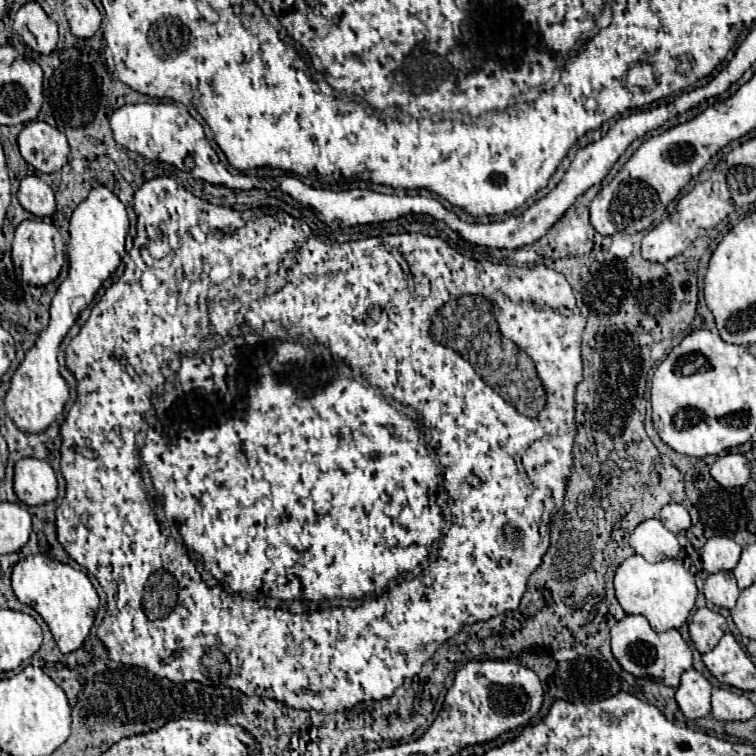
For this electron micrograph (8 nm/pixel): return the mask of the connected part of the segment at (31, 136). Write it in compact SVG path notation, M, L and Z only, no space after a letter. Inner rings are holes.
M31 121L17 137L23 159L41 173L55 173L69 161L67 137L43 121Z

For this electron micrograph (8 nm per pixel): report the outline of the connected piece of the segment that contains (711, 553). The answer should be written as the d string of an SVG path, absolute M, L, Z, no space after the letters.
M711 537L703 547L703 567L707 573L731 571L741 555L741 547L729 537Z

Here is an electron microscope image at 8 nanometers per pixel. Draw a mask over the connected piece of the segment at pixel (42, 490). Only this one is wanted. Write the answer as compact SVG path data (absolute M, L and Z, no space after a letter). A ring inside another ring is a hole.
M21 459L15 465L15 493L25 505L45 505L57 497L57 477L41 459Z

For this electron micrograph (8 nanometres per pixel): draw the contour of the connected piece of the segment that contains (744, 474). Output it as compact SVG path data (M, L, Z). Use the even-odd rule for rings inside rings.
M727 453L711 465L711 475L723 487L741 487L751 477L751 463L741 453Z

